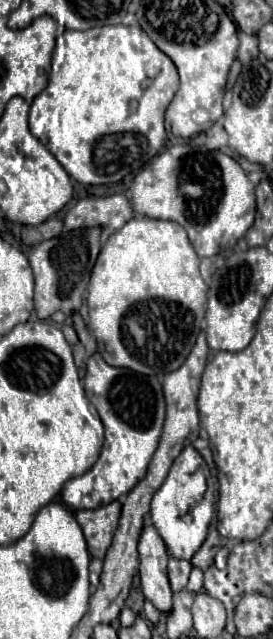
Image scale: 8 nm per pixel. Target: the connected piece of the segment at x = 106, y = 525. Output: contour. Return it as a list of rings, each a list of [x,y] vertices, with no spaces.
[[[112,501],[110,505],[92,509],[92,511],[76,511],[76,521],[82,527],[82,533],[88,543],[88,551],[92,557],[104,559],[114,531],[120,519],[120,501]]]

